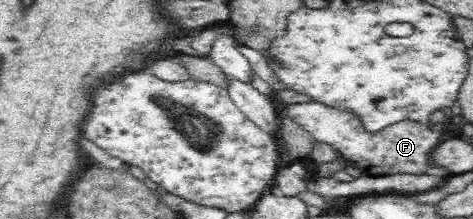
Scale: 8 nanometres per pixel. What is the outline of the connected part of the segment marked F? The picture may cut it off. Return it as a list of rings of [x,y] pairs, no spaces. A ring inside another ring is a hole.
[[[319,102],[293,104],[286,110],[288,116],[301,123],[316,141],[333,146],[365,175],[423,174],[431,166],[429,154],[441,144],[443,136],[441,124],[409,119],[385,125],[375,132],[367,131],[357,113]]]

